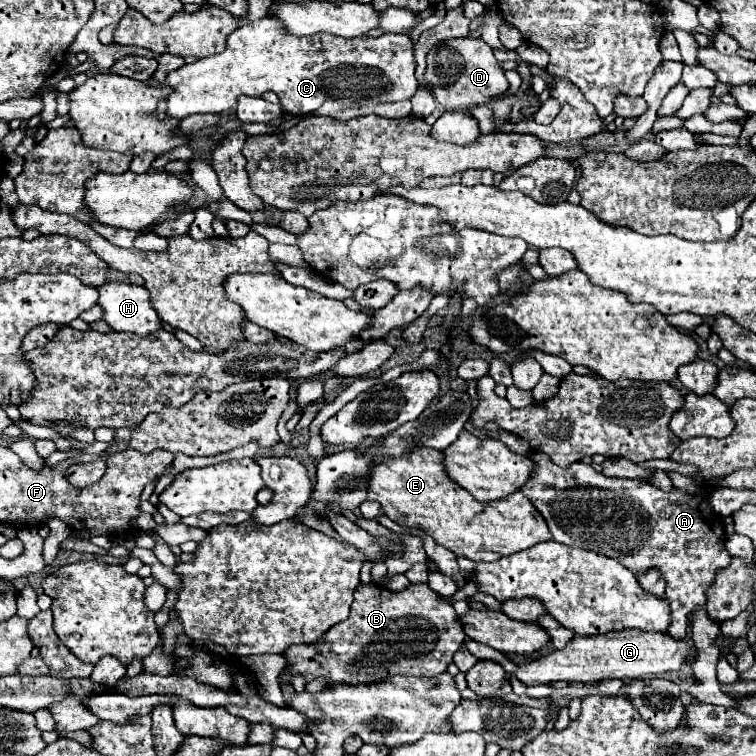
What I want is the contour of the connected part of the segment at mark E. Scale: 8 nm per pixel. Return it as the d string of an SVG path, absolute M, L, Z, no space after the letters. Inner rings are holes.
M418 447L398 459L378 463L372 469L368 499L378 501L386 515L398 525L420 529L438 545L472 561L498 561L498 557L530 549L542 541L552 541L544 517L524 493L480 503L448 477L442 461L442 451Z

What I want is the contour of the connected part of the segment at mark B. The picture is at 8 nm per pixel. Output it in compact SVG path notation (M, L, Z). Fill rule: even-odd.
M362 583L354 591L354 603L346 621L332 625L316 643L290 647L282 653L286 667L280 681L290 685L296 675L302 675L306 681L322 677L326 687L332 689L338 683L378 683L394 675L434 679L452 663L464 637L464 627L454 607L428 585L408 585L404 591L394 593L376 583Z

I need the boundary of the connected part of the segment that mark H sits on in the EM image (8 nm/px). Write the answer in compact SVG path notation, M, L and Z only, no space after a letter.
M110 281L98 287L98 291L98 303L104 309L104 321L114 331L126 331L138 337L148 337L162 329L162 319L154 311L146 287Z

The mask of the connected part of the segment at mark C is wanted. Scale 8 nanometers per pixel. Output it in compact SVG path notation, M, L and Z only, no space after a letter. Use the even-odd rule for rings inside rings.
M264 17L230 33L222 53L172 71L168 85L174 93L168 97L166 113L178 119L192 113L224 113L236 109L240 95L262 95L266 91L274 91L284 111L298 117L316 111L326 99L398 103L414 95L418 87L414 71L414 43L408 35L342 39L316 33L314 37L296 37L286 33L278 17ZM226 69L230 69L230 77L226 77Z

